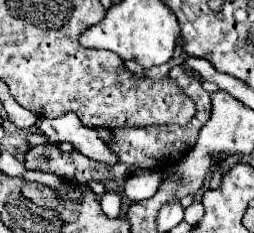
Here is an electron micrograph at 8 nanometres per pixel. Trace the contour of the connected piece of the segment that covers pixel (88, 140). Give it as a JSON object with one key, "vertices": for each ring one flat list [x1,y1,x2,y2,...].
{"vertices":[[64,113,56,119,40,117,38,129,50,137,50,143,70,141,76,147,76,151,84,153,86,157,106,163,106,165,114,163,114,155,108,151,106,143,100,141,96,129,82,125,82,121,80,121,80,117,76,117,76,113]]}

